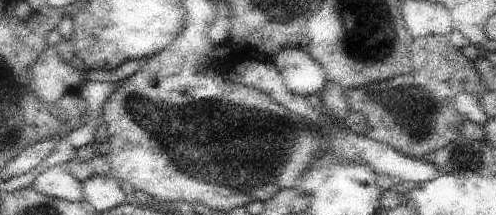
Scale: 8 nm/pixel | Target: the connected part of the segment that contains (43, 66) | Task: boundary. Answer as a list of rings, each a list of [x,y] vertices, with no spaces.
[[[49,45],[34,62],[30,87],[34,95],[54,110],[56,101],[71,92],[78,92],[87,82],[88,70],[75,69],[60,57],[56,46]]]

